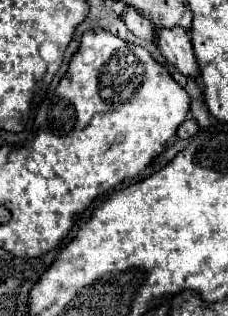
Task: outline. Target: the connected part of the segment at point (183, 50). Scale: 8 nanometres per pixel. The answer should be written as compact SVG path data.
M179 27L157 29L155 43L157 43L161 55L169 63L173 63L181 73L193 77L199 71L195 55L193 55L191 41L189 41L189 35L185 29L179 29Z

